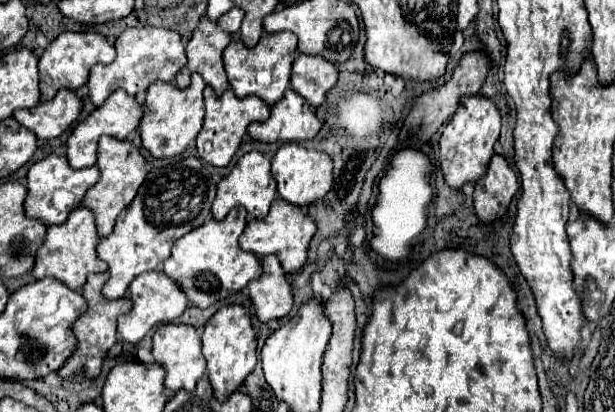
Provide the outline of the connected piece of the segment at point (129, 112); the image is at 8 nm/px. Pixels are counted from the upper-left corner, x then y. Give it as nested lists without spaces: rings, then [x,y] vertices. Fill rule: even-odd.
[[[115,90],[99,108],[95,108],[83,122],[75,126],[67,140],[67,158],[73,168],[87,168],[97,162],[97,142],[101,136],[109,134],[113,138],[127,138],[141,122],[143,118],[143,106],[125,90]]]

